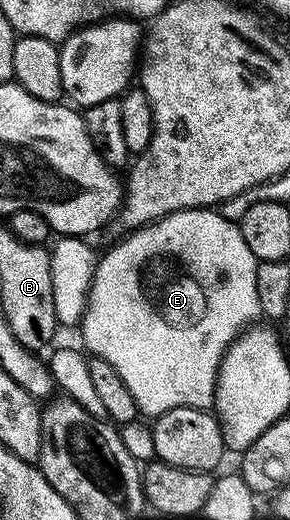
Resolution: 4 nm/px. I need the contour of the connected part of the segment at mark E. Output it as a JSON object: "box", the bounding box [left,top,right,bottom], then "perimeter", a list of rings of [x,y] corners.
{"box":[80,207,262,418],"perimeter":[[[213,207],[189,208],[173,212],[164,218],[155,220],[153,224],[144,224],[121,238],[123,240],[115,248],[108,249],[104,254],[102,252],[97,261],[94,279],[86,300],[86,310],[80,321],[82,340],[86,343],[87,348],[85,351],[91,357],[108,362],[108,366],[112,366],[112,370],[116,370],[116,374],[120,374],[120,378],[124,378],[124,386],[128,386],[132,398],[136,398],[136,406],[143,417],[157,418],[160,414],[173,408],[209,409],[214,402],[212,385],[218,380],[218,368],[222,364],[222,357],[230,349],[231,344],[257,321],[254,319],[262,316],[256,288],[256,270],[260,261],[248,248],[239,225],[228,221],[226,217],[222,216],[221,211],[215,210]]]}

